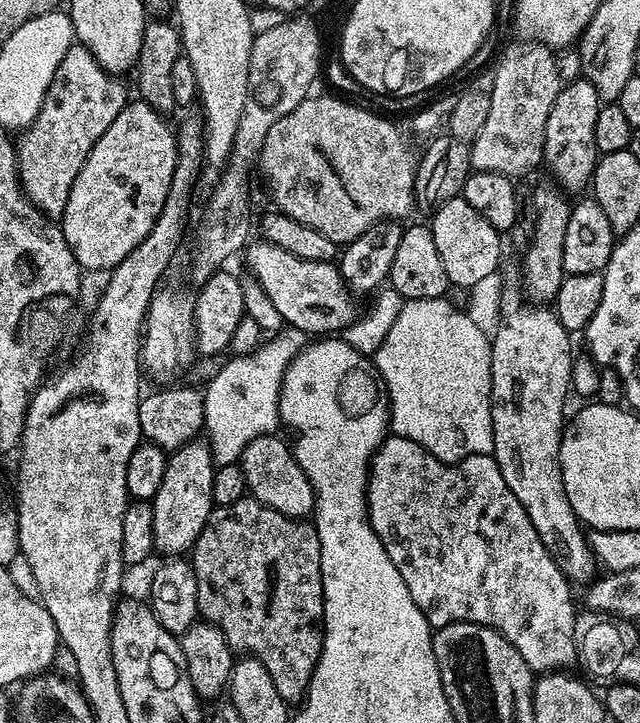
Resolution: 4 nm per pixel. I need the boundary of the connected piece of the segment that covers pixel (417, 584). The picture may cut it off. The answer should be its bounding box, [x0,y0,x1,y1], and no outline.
[368,434,578,674]

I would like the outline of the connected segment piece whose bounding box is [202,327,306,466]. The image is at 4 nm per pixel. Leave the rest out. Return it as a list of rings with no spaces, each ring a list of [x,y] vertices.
[[[285,327],[265,340],[268,341],[261,348],[226,361],[217,372],[215,369],[211,373],[209,384],[203,385],[206,443],[218,466],[237,463],[242,450],[254,438],[275,433],[276,424],[278,428],[281,423],[280,384],[290,362],[304,349],[306,334],[297,328]]]

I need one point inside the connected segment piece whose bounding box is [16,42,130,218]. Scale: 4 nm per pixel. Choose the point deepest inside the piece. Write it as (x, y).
(83, 98)

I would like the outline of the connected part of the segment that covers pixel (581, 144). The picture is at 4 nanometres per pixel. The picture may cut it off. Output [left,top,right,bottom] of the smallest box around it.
[544,78,602,193]

